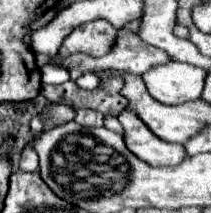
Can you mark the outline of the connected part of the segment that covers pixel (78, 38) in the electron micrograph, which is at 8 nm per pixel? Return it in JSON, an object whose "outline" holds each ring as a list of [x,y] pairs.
{"outline":[[[95,19],[89,23],[83,23],[81,27],[75,27],[63,41],[59,55],[71,55],[77,51],[89,53],[89,55],[103,55],[107,53],[115,43],[117,29],[107,23],[105,19]]]}

